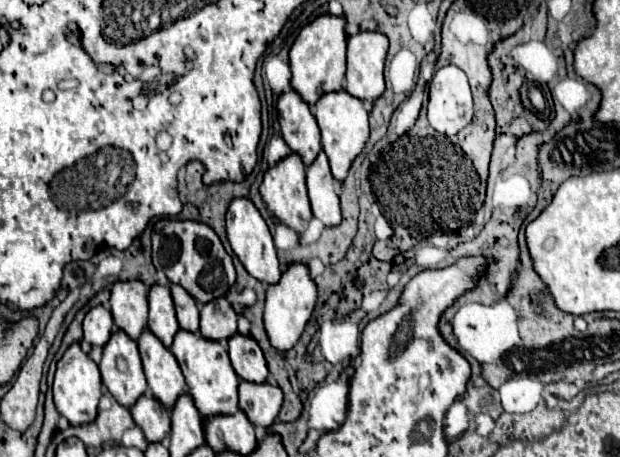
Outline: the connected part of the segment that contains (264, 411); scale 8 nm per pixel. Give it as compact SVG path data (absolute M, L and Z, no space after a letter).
M240 384L240 410L254 426L270 428L278 420L282 406L282 392L276 386L264 384Z

